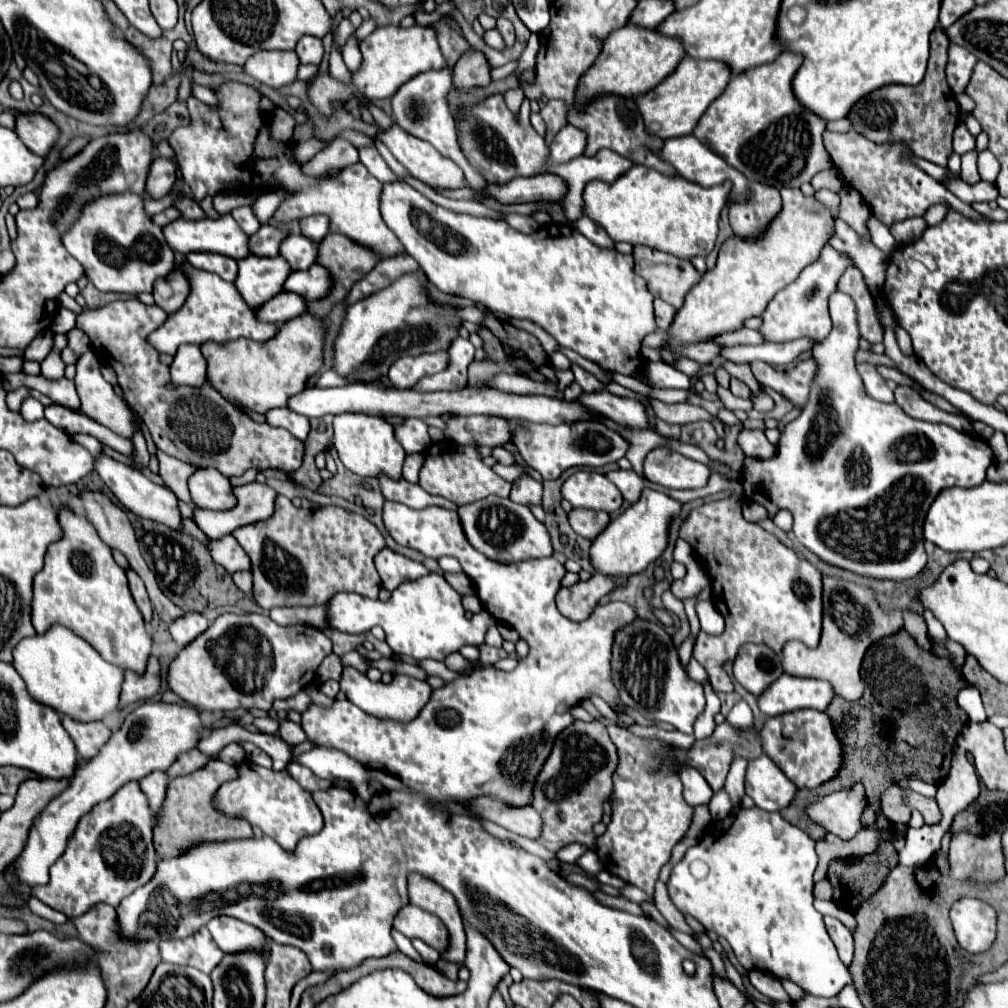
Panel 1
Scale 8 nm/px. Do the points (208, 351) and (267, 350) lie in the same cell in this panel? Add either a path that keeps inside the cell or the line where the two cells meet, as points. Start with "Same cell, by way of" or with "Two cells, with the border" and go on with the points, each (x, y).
Same cell, by way of (259, 356)

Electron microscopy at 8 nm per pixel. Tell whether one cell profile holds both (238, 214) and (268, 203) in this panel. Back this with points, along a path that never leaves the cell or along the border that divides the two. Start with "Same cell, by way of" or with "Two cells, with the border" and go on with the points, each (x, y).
Two cells, with the border (250, 206), (252, 208), (252, 211), (254, 212), (254, 215), (256, 216), (256, 219), (258, 219), (258, 221), (261, 224)

